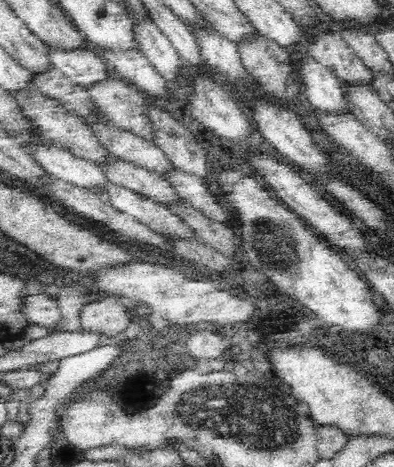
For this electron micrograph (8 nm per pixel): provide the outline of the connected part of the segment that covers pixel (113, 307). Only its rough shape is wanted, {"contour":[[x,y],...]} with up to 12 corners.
{"contour":[[109,296],[80,311],[81,332],[117,337],[130,323]]}

